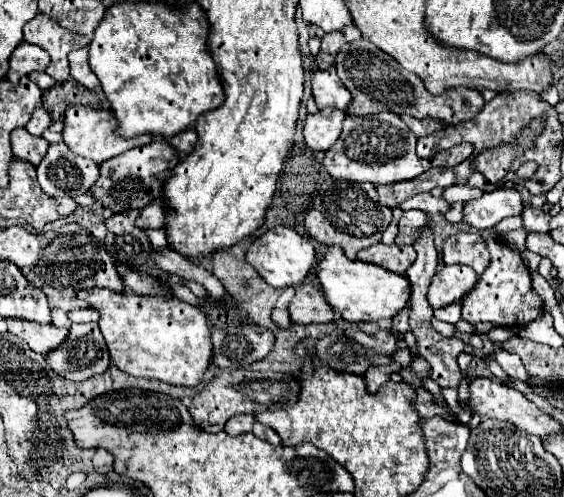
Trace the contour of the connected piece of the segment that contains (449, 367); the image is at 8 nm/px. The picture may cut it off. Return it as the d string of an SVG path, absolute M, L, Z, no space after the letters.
M425 225L423 227L423 273L407 273L405 277L409 279L409 285L411 285L411 297L409 297L409 309L411 309L411 315L409 315L409 325L411 325L411 331L415 333L417 337L417 353L421 357L427 359L427 363L431 365L431 371L429 371L429 377L433 381L439 383L439 387L457 387L457 383L461 381L461 373L459 373L459 367L457 367L457 355L465 349L465 343L461 339L455 339L455 337L445 337L441 333L437 333L429 319L433 317L433 309L429 307L427 303L427 289L429 289L429 283L431 283L431 277L435 275L437 271L437 251L435 251L435 243L433 243L433 231L431 231L431 225Z

